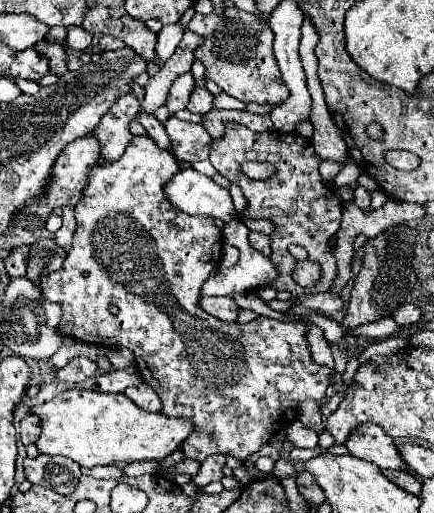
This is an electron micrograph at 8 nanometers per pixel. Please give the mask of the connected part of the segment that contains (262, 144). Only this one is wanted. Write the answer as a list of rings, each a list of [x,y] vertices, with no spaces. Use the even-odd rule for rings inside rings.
[[[227,122],[227,132],[221,140],[215,140],[211,144],[211,164],[213,168],[223,174],[229,182],[239,184],[243,194],[249,200],[249,208],[243,214],[243,218],[265,218],[271,220],[275,230],[271,234],[271,260],[277,266],[279,276],[273,280],[273,288],[275,290],[287,290],[293,296],[301,296],[301,294],[317,294],[317,292],[325,292],[333,286],[333,280],[337,276],[337,266],[335,266],[335,258],[329,250],[329,240],[335,236],[335,232],[339,230],[339,222],[341,222],[341,200],[337,198],[335,190],[331,190],[329,186],[325,186],[321,182],[321,174],[319,174],[319,164],[321,158],[317,158],[311,140],[291,132],[251,132],[249,128],[245,128],[239,122]],[[245,160],[261,160],[261,162],[271,162],[277,172],[273,178],[269,180],[249,180],[245,174],[241,174],[239,164],[243,164]],[[289,244],[299,244],[309,252],[309,258],[321,264],[323,270],[323,278],[313,286],[313,288],[301,288],[293,282],[291,278],[291,270],[295,266],[295,260],[289,254]]]

